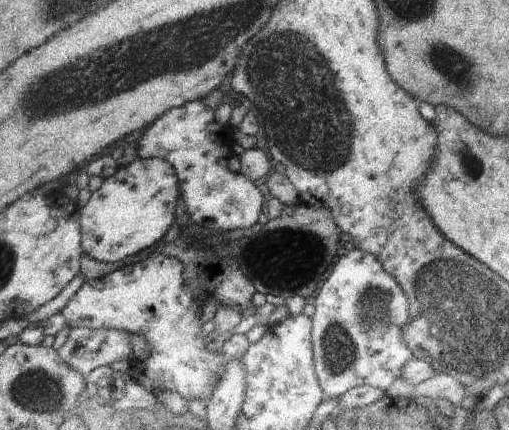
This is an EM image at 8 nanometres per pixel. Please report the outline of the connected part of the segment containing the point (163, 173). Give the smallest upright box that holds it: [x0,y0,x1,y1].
[81,157,178,264]

